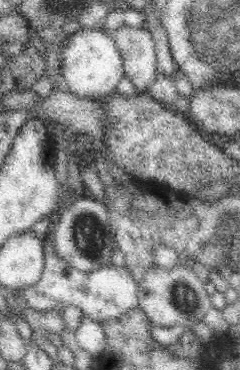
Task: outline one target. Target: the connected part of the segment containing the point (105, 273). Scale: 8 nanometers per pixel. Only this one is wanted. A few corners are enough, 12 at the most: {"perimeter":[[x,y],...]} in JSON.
{"perimeter":[[45,244],[39,281],[39,312],[75,305],[97,321],[138,306],[127,267],[83,273]]}

